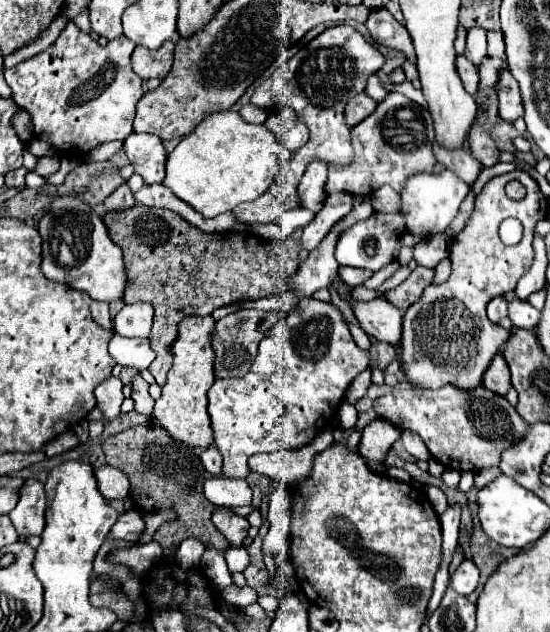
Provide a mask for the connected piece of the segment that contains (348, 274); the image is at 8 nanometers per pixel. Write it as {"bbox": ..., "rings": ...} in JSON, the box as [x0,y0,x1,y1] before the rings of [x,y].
{"bbox":[338,266,372,288],"rings":[[[340,266],[338,276],[340,276],[348,286],[354,288],[354,286],[366,282],[366,280],[372,276],[372,272],[370,272],[370,270],[364,270],[364,268],[348,268],[348,266]]]}

